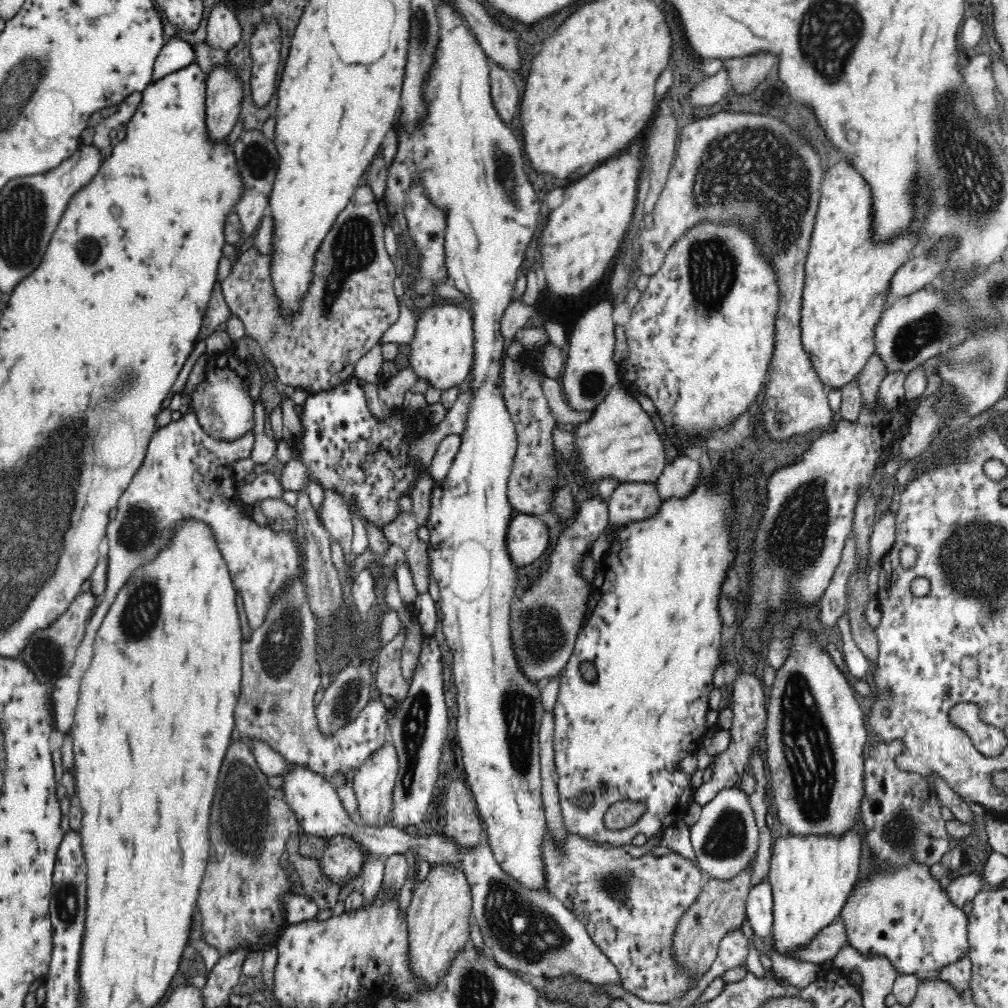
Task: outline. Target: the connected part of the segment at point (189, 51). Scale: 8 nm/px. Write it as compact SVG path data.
M170 38L156 57L152 81L171 72L180 70L195 60L194 44L182 42L179 38Z

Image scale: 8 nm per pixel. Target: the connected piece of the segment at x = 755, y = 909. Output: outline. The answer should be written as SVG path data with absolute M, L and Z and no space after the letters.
M764 881L749 890L745 900L745 915L748 917L748 923L750 923L752 930L758 936L763 938L770 936L774 915L769 881Z

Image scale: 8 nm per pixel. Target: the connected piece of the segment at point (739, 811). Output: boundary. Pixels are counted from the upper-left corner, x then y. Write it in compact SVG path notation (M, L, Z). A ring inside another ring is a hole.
M726 788L717 792L716 796L708 801L708 804L703 804L698 821L689 826L689 839L697 856L696 864L704 872L708 872L710 878L729 881L736 878L738 874L742 874L744 870L752 868L756 862L760 843L758 843L758 826L754 821L748 795L735 788Z

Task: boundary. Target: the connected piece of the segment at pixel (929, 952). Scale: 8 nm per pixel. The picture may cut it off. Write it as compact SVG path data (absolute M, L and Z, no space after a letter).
M910 861L900 872L894 872L892 876L876 876L866 880L858 890L856 896L850 900L848 906L844 906L845 934L848 937L847 944L872 955L882 954L890 958L892 965L898 968L902 974L916 974L921 982L924 979L935 978L937 970L944 968L969 956L968 944L968 920L962 910L954 908L950 899L940 890L940 884L936 880L930 880L927 865Z

